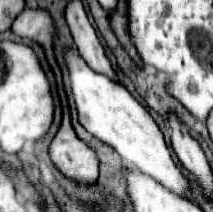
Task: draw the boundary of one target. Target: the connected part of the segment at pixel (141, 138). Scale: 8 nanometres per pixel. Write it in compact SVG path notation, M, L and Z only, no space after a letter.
M65 48L63 58L67 62L71 92L75 98L75 108L77 108L81 126L87 132L91 132L95 138L99 138L101 142L115 148L129 166L137 168L143 174L153 176L157 182L165 184L171 192L177 192L183 196L189 190L189 184L181 176L175 162L171 160L171 152L163 140L163 134L159 126L155 124L155 120L149 116L149 112L121 84L91 70L77 50Z

